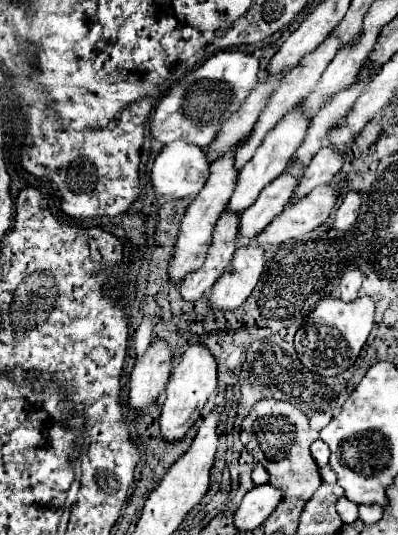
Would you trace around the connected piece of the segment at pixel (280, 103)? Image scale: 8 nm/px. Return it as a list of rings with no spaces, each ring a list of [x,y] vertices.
[[[327,37],[313,53],[309,53],[307,57],[303,57],[303,61],[283,77],[279,89],[275,89],[275,93],[271,93],[269,103],[267,103],[265,109],[261,111],[261,115],[259,115],[259,119],[257,119],[257,123],[255,123],[251,135],[245,139],[245,143],[241,143],[241,145],[235,149],[235,171],[239,171],[239,169],[253,157],[253,153],[255,153],[255,149],[261,145],[263,137],[283,119],[283,115],[285,115],[287,111],[291,111],[297,103],[301,103],[303,97],[307,97],[307,93],[309,93],[309,91],[313,89],[313,85],[319,81],[319,77],[321,77],[321,73],[325,71],[325,67],[331,63],[331,57],[335,57],[337,49],[339,49],[339,41],[337,41],[335,37]]]

